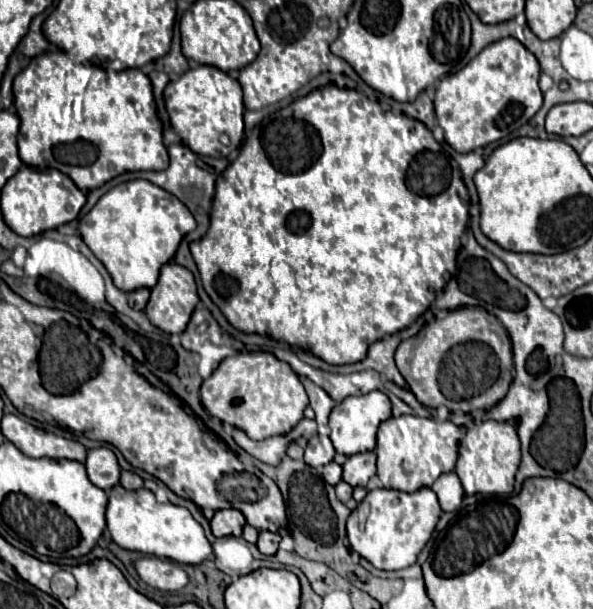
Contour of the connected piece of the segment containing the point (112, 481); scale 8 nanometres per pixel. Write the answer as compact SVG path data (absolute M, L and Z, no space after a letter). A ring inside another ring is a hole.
M93 448L93 450L89 450L87 460L85 460L85 468L87 468L89 480L95 486L99 486L101 490L109 490L109 488L119 484L121 468L119 468L117 456L109 448Z

